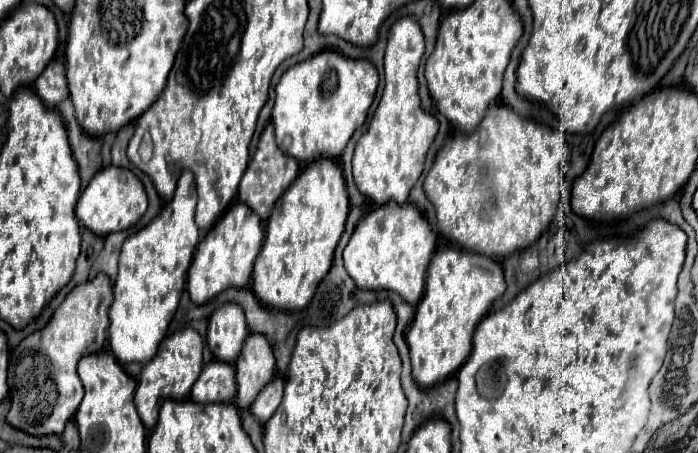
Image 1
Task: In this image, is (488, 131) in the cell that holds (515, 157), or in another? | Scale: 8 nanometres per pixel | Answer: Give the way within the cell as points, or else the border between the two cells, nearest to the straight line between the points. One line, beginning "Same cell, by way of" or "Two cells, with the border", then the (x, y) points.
Same cell, by way of (507, 151)

